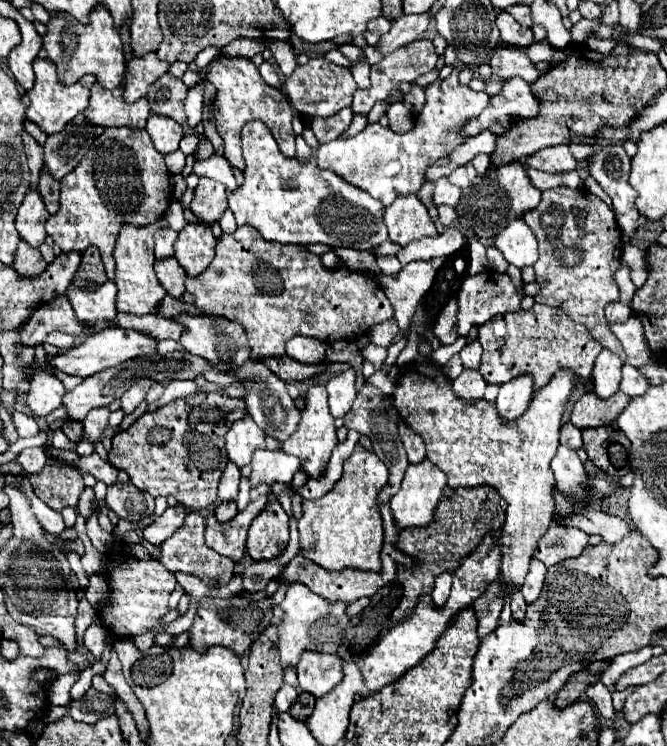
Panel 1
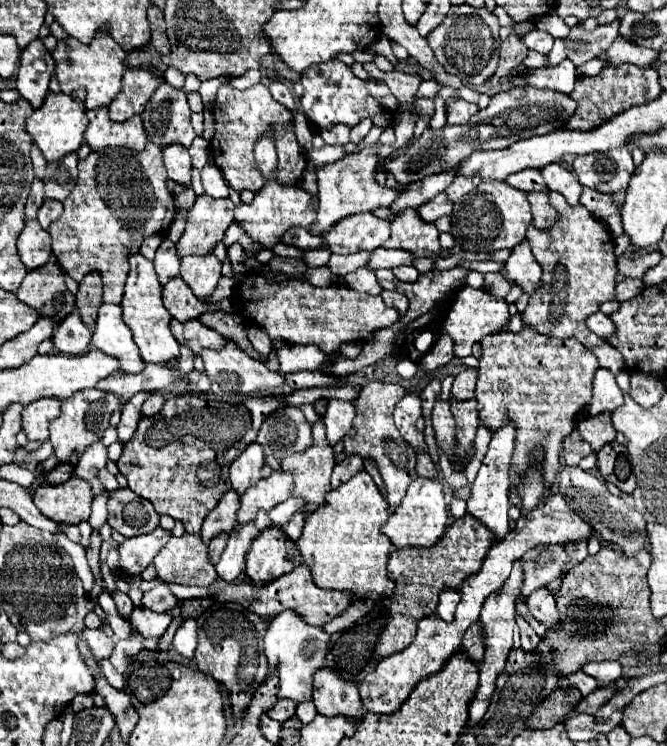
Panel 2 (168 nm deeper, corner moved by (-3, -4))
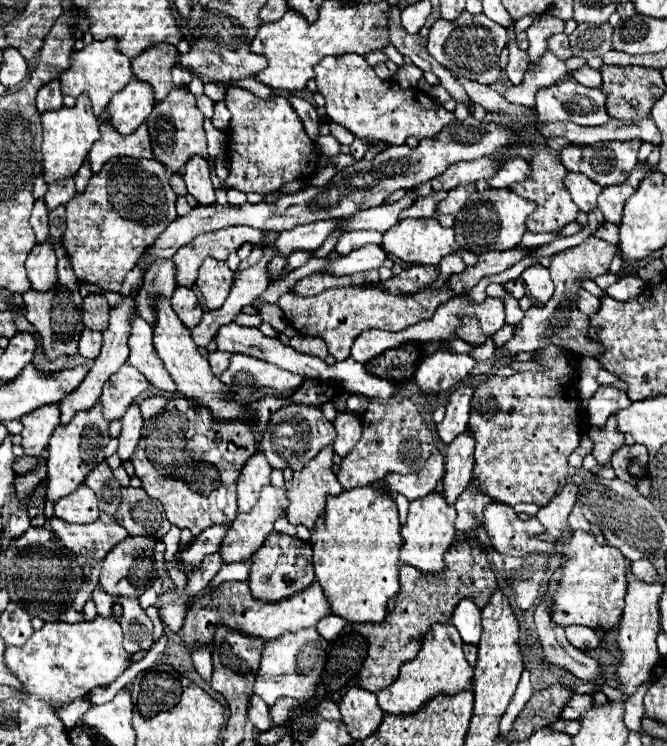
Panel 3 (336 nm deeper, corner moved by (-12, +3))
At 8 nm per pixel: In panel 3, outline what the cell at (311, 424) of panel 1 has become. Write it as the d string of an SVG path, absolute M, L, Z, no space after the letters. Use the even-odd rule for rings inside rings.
M324 447L314 459L310 459L310 463L304 465L302 471L296 471L294 477L290 481L286 481L288 487L288 521L292 525L306 525L308 529L314 527L316 519L322 517L324 513L324 505L326 505L326 495L338 495L342 491L340 481L336 479L336 473L332 471L332 457L334 457L334 449L332 447Z

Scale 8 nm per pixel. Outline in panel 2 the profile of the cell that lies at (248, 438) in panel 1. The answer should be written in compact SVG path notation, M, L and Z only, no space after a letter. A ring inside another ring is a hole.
M253 442L251 446L247 446L247 450L243 450L241 456L237 456L237 460L231 464L229 468L229 480L231 480L231 488L243 496L245 490L253 484L257 484L263 476L261 476L261 468L265 464L263 458L263 446L259 446L257 442Z

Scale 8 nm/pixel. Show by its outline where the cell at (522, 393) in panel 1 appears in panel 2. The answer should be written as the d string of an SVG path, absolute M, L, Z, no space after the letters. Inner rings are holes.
M503 426L503 430L499 430L499 434L493 434L489 450L487 450L481 470L477 474L477 480L473 482L473 494L467 500L469 514L475 516L487 530L491 530L495 534L495 540L503 540L509 532L507 510L509 510L511 502L507 498L507 470L511 466L513 440L515 440L515 430L511 430L511 426Z

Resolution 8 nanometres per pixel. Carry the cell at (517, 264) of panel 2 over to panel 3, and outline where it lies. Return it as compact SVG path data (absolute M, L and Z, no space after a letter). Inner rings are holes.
M530 265L524 269L522 273L522 281L530 293L530 297L536 301L536 303L546 303L552 293L554 293L554 285L552 285L552 279L550 279L550 273L544 265Z

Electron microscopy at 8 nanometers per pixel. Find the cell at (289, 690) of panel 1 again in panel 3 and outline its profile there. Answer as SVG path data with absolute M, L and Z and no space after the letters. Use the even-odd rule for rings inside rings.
M288 697L278 699L278 701L270 707L272 721L274 721L276 725L284 725L286 719L288 719L288 715L290 715L290 711L292 711L294 707L298 707L298 705L300 705L300 701L296 701L296 699L288 699Z

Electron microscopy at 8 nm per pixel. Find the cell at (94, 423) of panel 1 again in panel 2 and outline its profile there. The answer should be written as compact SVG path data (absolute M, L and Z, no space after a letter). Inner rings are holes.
M97 442L95 446L89 446L85 450L85 454L79 458L77 466L73 468L73 476L87 480L91 484L93 494L99 496L99 494L105 492L105 486L99 482L97 472L101 468L105 468L105 464L107 464L107 450L105 450L105 446L101 442Z

